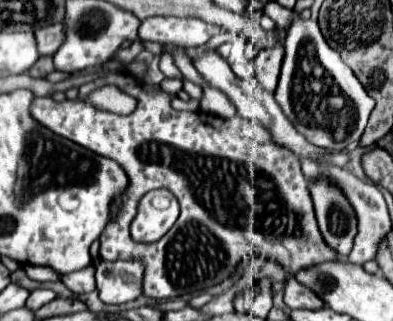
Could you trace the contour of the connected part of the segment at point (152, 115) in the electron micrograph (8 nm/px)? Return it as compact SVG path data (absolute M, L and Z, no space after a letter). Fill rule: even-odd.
M114 73L94 83L80 87L76 101L54 101L52 97L36 97L30 105L30 115L40 125L48 127L60 137L66 137L98 155L116 159L128 175L128 201L120 213L120 221L110 223L100 235L100 257L104 261L140 257L146 261L146 297L152 299L172 299L180 295L190 295L214 287L228 279L240 263L244 267L252 257L264 257L266 261L278 263L290 277L298 271L336 261L336 251L326 247L314 211L310 209L310 193L306 189L308 181L300 169L300 161L286 147L270 143L270 135L262 127L250 123L242 117L222 119L204 111L176 111L170 107L172 95L160 91L156 85L148 85L140 79L134 79L130 73ZM116 85L126 95L138 99L136 109L130 115L106 113L96 109L86 97L104 87ZM154 189L168 189L180 203L180 219L174 227L154 243L136 243L130 235L130 223L136 215L142 195Z

